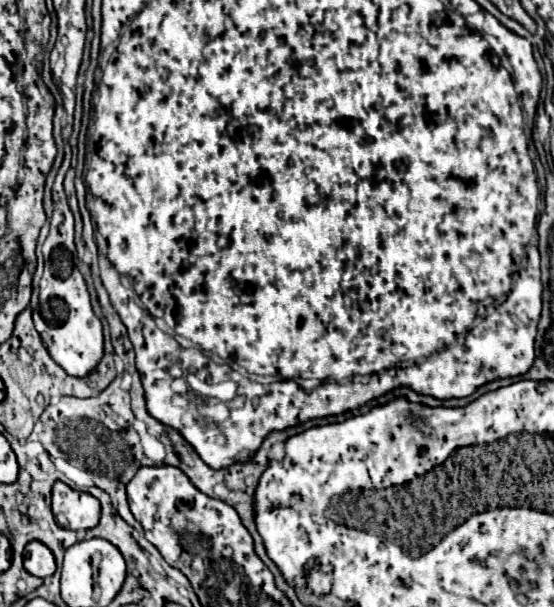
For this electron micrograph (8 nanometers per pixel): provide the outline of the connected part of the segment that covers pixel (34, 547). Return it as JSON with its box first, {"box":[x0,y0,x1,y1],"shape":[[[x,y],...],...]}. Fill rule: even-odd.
{"box":[24,542,56,578],"shape":[[[30,542],[24,548],[24,568],[38,578],[52,576],[56,570],[54,554],[42,542]]]}

